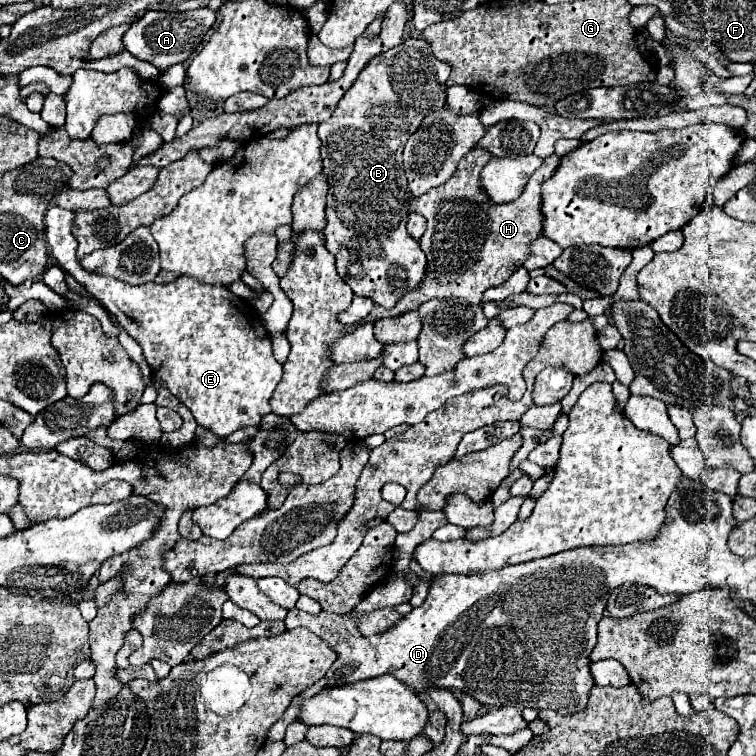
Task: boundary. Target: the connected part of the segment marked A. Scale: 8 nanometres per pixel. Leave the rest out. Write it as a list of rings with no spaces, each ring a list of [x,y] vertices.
[[[209,8],[189,10],[189,12],[145,12],[139,20],[135,20],[129,30],[123,36],[123,46],[129,50],[135,58],[147,60],[155,64],[161,72],[169,68],[171,64],[185,62],[193,50],[203,42],[207,30],[215,22],[215,12]]]

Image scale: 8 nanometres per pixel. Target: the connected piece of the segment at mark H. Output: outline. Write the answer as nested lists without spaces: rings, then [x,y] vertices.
[[[473,148],[463,156],[451,180],[443,186],[435,186],[423,196],[411,202],[413,212],[425,216],[427,230],[419,240],[421,250],[427,254],[427,276],[423,284],[403,296],[393,310],[375,306],[371,314],[363,320],[375,322],[387,316],[399,316],[407,310],[417,310],[423,302],[431,298],[465,298],[471,304],[481,304],[485,290],[501,286],[509,276],[523,266],[527,260],[531,244],[543,232],[541,214],[541,186],[549,180],[559,164],[559,156],[551,154],[545,158],[543,166],[534,172],[519,198],[510,204],[493,206],[485,192],[481,192],[479,172],[487,164],[491,154],[483,148]]]

